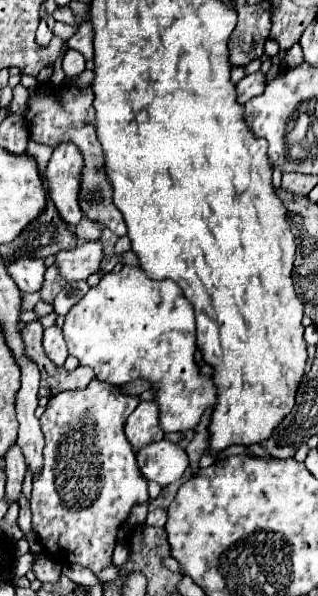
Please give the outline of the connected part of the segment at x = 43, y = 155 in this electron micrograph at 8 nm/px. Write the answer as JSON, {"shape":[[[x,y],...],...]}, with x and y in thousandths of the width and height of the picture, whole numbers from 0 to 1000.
{"shape":[[[88,233],[88,250],[82,250],[82,257],[101,260],[101,263],[119,270],[119,284],[126,284],[132,294],[138,294],[145,273],[151,273],[151,267],[157,267],[157,260],[164,260],[164,247],[157,247],[157,243],[138,243],[138,240],[113,240],[107,233]]]}

